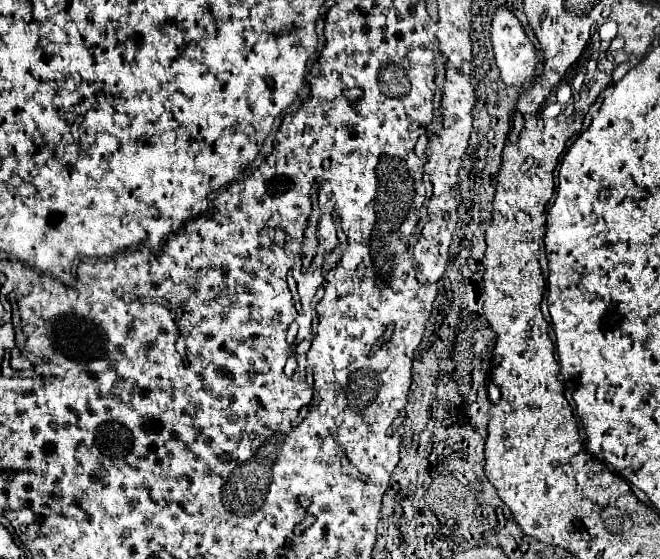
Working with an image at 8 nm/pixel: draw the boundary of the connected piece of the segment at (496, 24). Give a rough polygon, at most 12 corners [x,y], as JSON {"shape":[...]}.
{"shape":[[505,6],[491,42],[503,82],[523,86],[537,66],[533,44]]}

